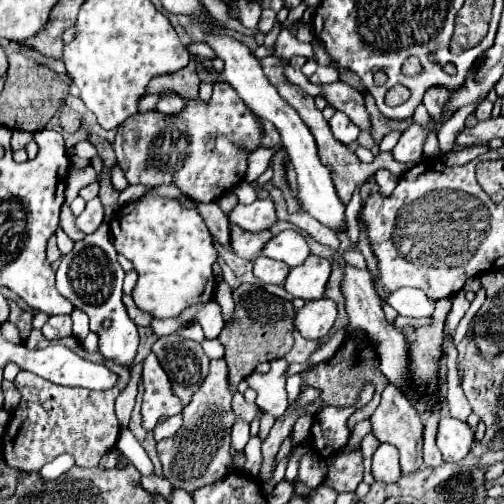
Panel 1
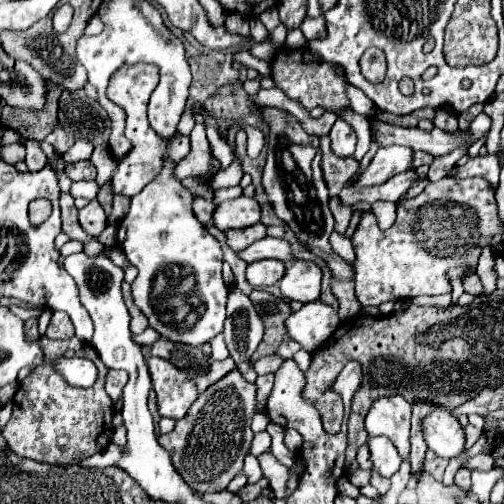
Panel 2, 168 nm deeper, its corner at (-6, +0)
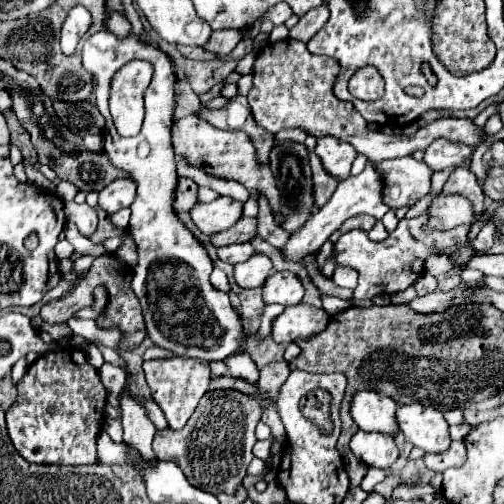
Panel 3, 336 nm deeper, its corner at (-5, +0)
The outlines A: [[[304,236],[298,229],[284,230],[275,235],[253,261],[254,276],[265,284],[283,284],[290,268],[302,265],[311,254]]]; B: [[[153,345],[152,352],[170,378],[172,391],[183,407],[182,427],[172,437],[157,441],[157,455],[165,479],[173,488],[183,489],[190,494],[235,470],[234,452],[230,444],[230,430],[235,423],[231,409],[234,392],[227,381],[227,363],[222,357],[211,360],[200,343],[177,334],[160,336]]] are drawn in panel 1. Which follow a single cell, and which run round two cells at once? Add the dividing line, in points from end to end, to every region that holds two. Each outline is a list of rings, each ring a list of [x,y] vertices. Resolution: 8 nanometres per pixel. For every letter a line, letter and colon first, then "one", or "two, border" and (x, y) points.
A: two, border (261, 254), (281, 260), (291, 267)
B: two, border (210, 359), (206, 375), (183, 408)

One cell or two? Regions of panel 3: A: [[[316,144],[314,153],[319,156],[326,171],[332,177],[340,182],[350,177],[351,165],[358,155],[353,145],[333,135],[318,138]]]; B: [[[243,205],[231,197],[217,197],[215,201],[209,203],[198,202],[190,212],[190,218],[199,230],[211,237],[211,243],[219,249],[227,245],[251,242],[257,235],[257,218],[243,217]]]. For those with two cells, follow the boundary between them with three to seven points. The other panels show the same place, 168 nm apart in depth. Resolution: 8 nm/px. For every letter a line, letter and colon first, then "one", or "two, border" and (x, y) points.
A: one
B: two, border (242, 217), (230, 228), (215, 232), (210, 236)

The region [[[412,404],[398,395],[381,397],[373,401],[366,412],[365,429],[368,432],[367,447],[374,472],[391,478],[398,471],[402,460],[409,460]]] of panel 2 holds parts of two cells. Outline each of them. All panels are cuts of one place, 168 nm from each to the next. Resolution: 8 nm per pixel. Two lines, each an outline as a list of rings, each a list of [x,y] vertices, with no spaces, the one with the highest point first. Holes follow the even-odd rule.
[[[391,395],[373,401],[366,412],[368,436],[390,439],[403,460],[409,460],[412,406],[406,398]]]
[[[383,436],[369,437],[367,447],[374,472],[380,473],[382,477],[391,478],[403,460],[392,441]]]

